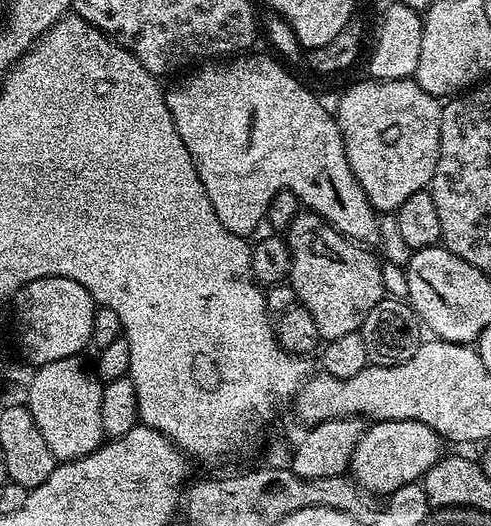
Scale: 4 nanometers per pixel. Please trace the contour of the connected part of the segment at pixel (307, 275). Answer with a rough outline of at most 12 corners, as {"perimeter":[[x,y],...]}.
{"perimeter":[[318,213],[288,227],[287,284],[322,342],[387,295],[382,262]]}

